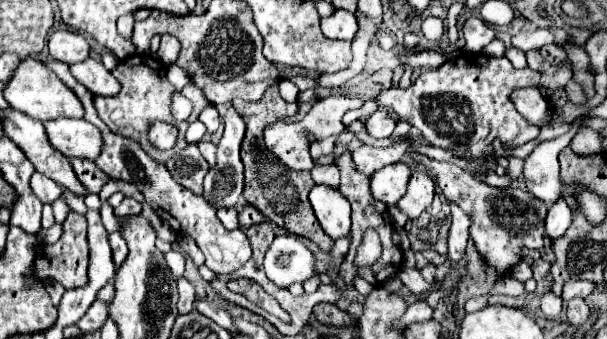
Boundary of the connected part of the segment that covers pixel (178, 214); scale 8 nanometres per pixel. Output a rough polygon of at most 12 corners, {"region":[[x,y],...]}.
{"region":[[44,60],[104,140],[96,166],[136,184],[152,210],[232,274],[252,256],[238,212],[202,206],[164,164],[98,118],[68,64]]}

